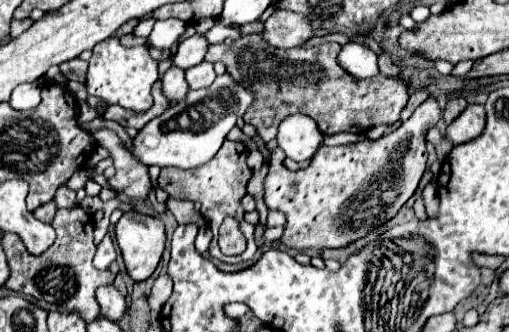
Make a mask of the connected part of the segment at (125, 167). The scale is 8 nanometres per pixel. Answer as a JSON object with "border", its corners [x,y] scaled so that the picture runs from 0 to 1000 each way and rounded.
{"border":[[[191,389],[187,401],[179,401],[183,419],[214,449],[214,473],[226,491],[226,533],[214,539],[214,557],[226,575],[246,575],[246,587],[253,599],[269,599],[281,605],[293,587],[297,569],[297,539],[289,521],[289,497],[269,491],[257,467],[253,449],[242,437],[242,425],[234,419],[234,407],[218,389]]]}

